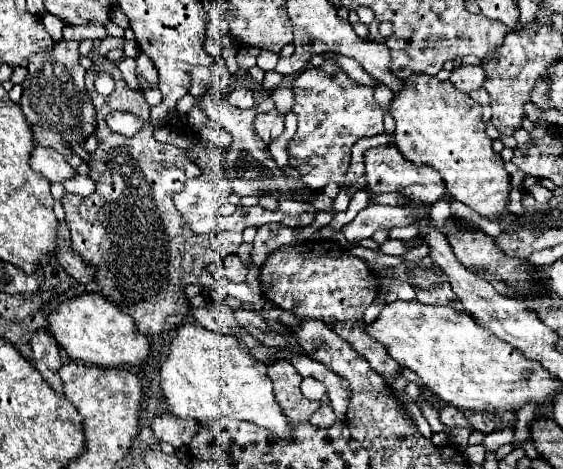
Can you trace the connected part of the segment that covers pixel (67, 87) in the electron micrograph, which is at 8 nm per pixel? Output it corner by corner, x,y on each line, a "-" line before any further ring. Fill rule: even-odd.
60,40
54,42
52,48
46,52
38,52
28,62
28,76
22,82
22,100
20,108
28,122
40,124
52,132
60,132
66,142
84,142
88,136
94,134
96,128
96,114
92,100
84,88
84,68
80,66
78,42
74,40

